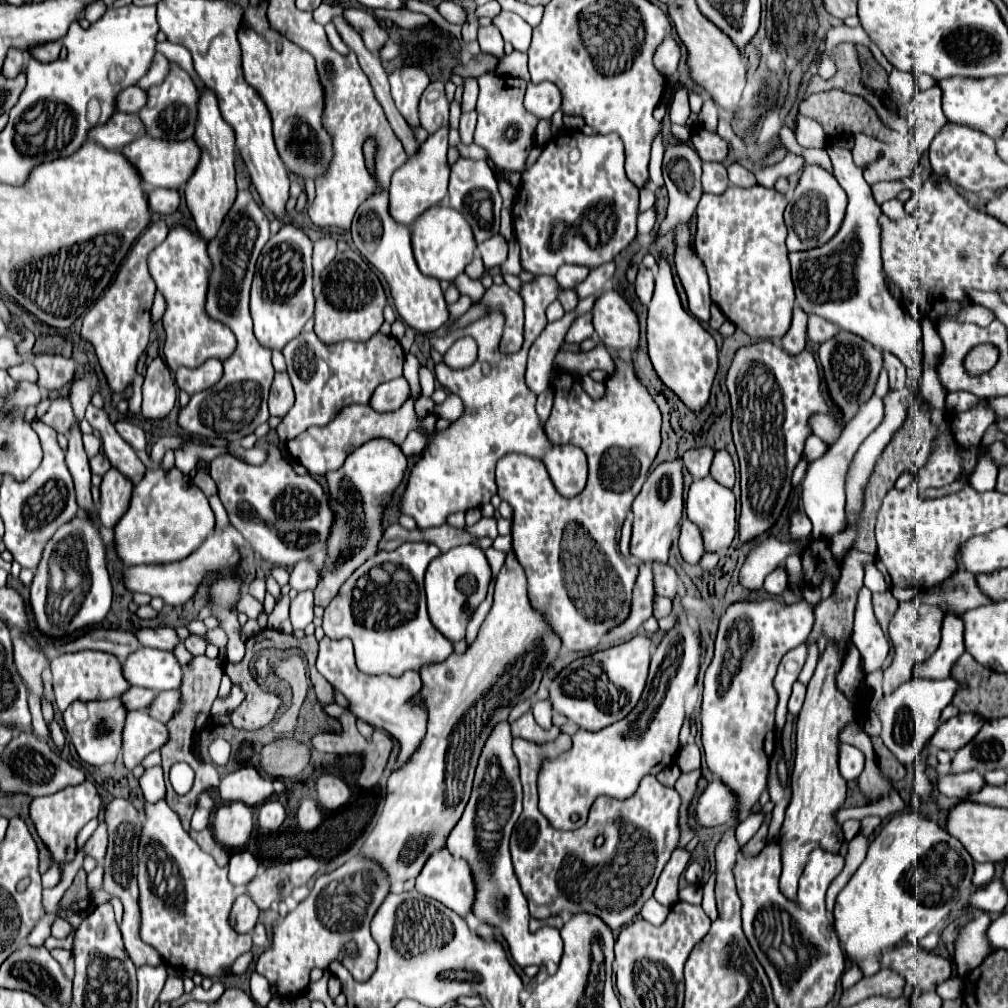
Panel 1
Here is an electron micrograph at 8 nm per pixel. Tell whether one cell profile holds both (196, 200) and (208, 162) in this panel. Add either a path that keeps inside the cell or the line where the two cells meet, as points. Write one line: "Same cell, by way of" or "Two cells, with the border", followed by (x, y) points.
Same cell, by way of (199, 181)

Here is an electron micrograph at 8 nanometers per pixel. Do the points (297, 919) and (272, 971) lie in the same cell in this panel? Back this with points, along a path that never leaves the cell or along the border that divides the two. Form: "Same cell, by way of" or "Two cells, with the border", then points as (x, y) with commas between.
Same cell, by way of (290, 943), (279, 959)

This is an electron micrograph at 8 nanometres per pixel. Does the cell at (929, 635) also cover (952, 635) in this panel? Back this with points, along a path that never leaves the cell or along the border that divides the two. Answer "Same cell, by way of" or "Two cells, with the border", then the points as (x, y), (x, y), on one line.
Two cells, with the border (913, 678), (915, 665), (920, 665), (925, 659), (932, 657), (933, 653), (937, 650), (942, 639), (944, 616)

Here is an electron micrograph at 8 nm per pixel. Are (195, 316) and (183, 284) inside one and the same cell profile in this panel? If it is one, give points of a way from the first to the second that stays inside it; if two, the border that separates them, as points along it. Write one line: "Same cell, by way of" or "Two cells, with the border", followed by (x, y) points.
Same cell, by way of (192, 300)

